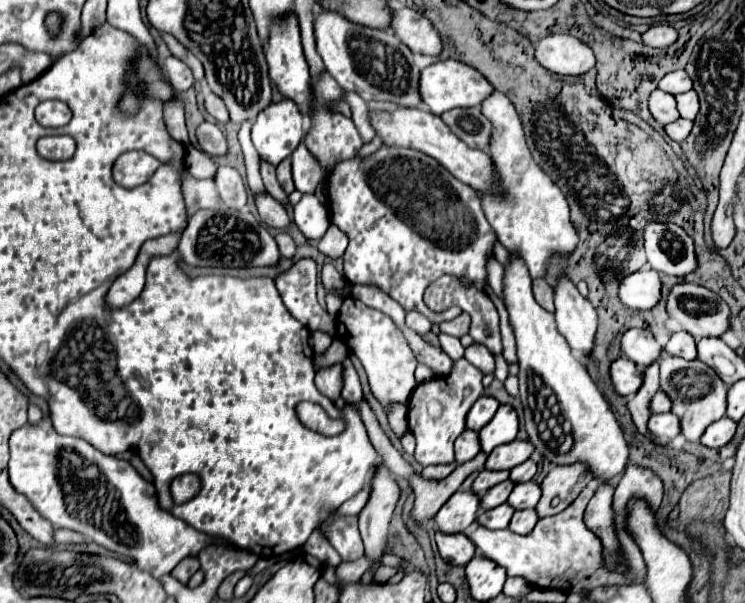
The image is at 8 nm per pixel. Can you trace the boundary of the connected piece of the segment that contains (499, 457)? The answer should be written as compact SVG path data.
M511 441L507 445L499 445L499 449L495 449L485 463L485 469L489 471L501 471L501 469L513 469L515 465L523 463L529 459L529 455L533 453L533 445L529 441Z

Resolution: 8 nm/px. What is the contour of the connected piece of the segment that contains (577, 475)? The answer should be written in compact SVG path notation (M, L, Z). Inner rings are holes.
M559 465L553 467L541 483L541 499L535 507L539 517L557 515L567 509L581 489L591 481L591 473L585 465Z

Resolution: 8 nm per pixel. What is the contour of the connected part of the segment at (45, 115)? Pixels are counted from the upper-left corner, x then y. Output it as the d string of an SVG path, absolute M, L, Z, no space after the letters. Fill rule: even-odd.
M59 100L44 101L35 108L35 118L43 127L63 127L71 117L71 109Z

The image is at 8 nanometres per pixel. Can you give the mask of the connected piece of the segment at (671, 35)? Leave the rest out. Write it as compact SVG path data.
M657 25L651 27L647 33L643 33L643 43L649 47L669 47L677 41L677 31L669 25Z

